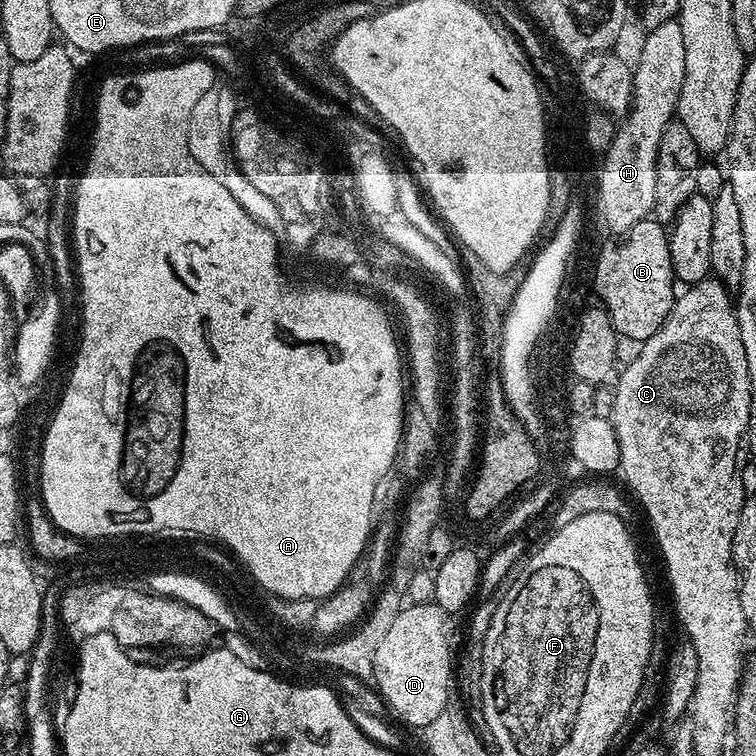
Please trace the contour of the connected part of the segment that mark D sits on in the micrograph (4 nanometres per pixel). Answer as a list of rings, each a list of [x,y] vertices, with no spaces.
[[[435,602],[401,607],[386,638],[378,645],[378,654],[374,654],[372,675],[383,703],[385,700],[396,711],[398,719],[416,730],[424,729],[439,717],[447,692],[454,684],[452,620],[450,613]]]

